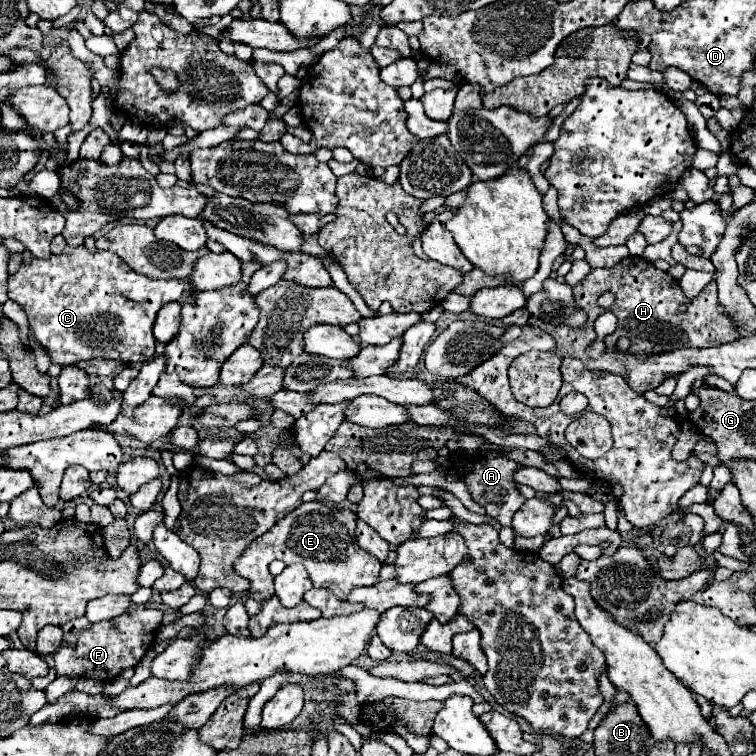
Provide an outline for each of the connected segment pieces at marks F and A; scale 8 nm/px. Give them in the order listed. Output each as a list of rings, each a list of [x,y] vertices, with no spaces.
[[[138,606],[126,614],[120,614],[112,620],[102,620],[88,624],[86,630],[78,636],[78,642],[70,648],[60,648],[54,654],[54,666],[58,676],[84,676],[102,682],[112,682],[124,668],[134,668],[148,648],[154,644],[156,628],[162,624],[162,612],[154,608]]]
[[[458,450],[456,454],[452,454],[448,458],[446,468],[448,468],[448,472],[460,476],[460,480],[466,484],[472,500],[482,504],[486,508],[486,514],[490,518],[494,518],[500,526],[510,526],[514,512],[526,502],[526,498],[518,492],[516,480],[514,480],[514,472],[518,468],[522,468],[522,464],[518,464],[506,456],[480,456],[476,452],[466,454],[466,452]]]

